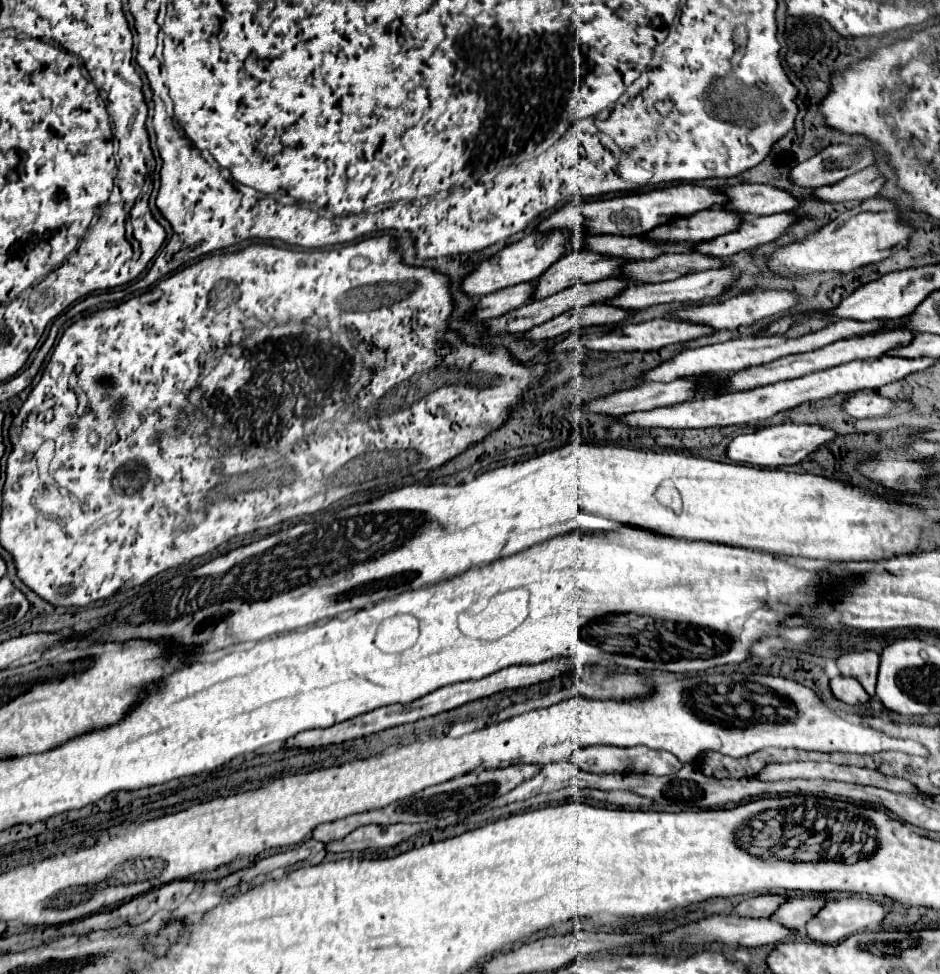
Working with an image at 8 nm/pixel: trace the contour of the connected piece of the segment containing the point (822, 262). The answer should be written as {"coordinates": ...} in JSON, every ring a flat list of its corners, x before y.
{"coordinates":[[874,197,842,213,832,223,824,225,802,241,776,247,776,251,766,259,766,267,776,277,806,277,824,271,850,273,868,263,878,263,896,253,896,249,902,249,908,243,910,233,912,229,898,221,894,203]]}

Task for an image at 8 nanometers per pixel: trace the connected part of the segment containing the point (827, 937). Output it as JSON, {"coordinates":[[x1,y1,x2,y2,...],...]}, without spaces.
{"coordinates":[[860,895,828,901,804,927,808,939,816,943,838,943,854,933,876,931,884,917,884,907]]}

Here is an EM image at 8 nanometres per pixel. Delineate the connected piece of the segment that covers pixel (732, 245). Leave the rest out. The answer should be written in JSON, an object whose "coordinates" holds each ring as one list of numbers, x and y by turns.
{"coordinates":[[778,213,768,217,742,217,740,227,726,235,714,237,710,241,700,241,694,245,696,253,710,255,710,257,732,257,740,251,754,249,758,245,770,243,778,239,790,225,794,223,792,213]]}

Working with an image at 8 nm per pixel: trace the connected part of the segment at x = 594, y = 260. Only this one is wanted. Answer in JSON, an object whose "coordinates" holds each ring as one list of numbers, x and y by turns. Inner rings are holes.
{"coordinates":[[574,251,570,257,562,257,546,269,536,279,536,289,532,299,544,299,552,293,564,291,576,283,592,283,600,279,608,279,616,273,620,273,620,265,626,261,620,259,608,259,592,251]]}

